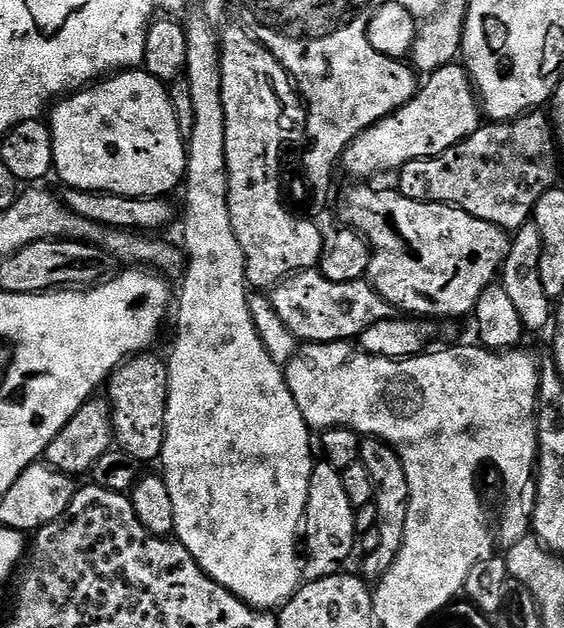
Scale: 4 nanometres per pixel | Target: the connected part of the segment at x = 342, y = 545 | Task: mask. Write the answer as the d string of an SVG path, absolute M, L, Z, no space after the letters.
M317 463L312 469L302 525L303 535L308 535L308 560L306 556L302 564L302 576L305 581L321 580L341 571L340 564L347 562L348 555L352 550L354 552L358 544L355 518L356 509L350 506L350 498L346 498L340 472L329 464Z

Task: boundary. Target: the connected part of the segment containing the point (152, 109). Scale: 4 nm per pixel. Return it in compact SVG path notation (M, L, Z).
M121 70L115 74L109 75L107 78L101 79L99 82L93 83L91 86L71 93L59 101L51 109L52 120L50 119L50 127L52 130L52 145L54 146L54 165L55 175L60 175L61 185L69 188L81 188L87 192L113 192L119 196L158 196L167 197L167 192L172 192L181 187L184 179L184 172L188 169L188 153L186 151L185 133L178 130L178 118L176 111L172 105L172 98L169 89L166 87L165 81L154 78L148 72L143 70Z

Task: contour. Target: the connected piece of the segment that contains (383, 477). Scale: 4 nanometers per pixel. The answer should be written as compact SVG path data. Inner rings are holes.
M364 438L360 441L360 463L366 466L370 474L370 482L374 482L374 503L376 506L376 525L378 546L363 557L364 565L358 569L359 575L368 582L379 582L394 566L394 558L398 558L398 550L404 545L406 534L406 514L410 510L410 482L406 482L406 470L402 466L402 458L385 440Z

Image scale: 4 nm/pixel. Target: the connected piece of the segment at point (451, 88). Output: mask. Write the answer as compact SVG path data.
M453 62L442 66L438 70L427 73L428 80L419 85L414 94L414 98L406 106L402 106L397 112L392 112L386 118L379 120L374 126L370 126L358 138L354 138L348 144L348 149L344 151L342 157L342 168L353 176L353 181L368 182L371 176L380 176L383 172L395 173L397 170L404 168L410 162L415 160L425 160L434 158L454 146L458 146L470 134L474 134L482 127L482 109L479 99L476 95L472 78L468 74L468 69L463 63Z

